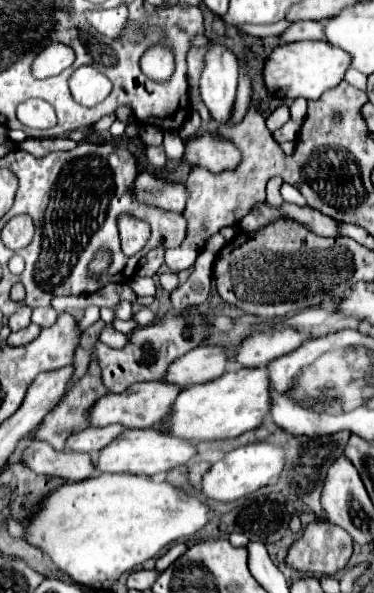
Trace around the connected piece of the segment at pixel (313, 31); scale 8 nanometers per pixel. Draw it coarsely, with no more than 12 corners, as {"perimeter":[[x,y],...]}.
{"perimeter":[[294,21],[282,43],[324,39],[322,21]]}

